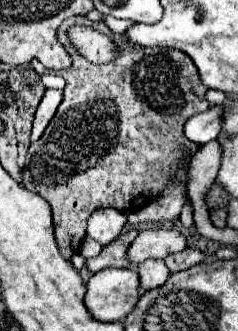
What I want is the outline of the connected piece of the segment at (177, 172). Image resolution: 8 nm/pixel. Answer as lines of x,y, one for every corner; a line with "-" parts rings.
84,16
68,18
68,22
68,26
88,24
102,34
110,34
122,48
122,56
98,66
84,60
64,40
62,26
56,30
60,44
72,58
72,66
56,72
66,80
64,100
44,136
28,148
22,184
50,204
58,248
70,260
80,250
88,218
94,210
116,208
132,212
156,200
170,176
186,182
188,166
178,166
178,160
200,146
188,142
182,128
190,116
204,112
210,104
206,100
208,88
200,82
188,54
174,48
166,52
162,48
130,50
122,46
124,38
120,34
108,32
104,22
90,22

